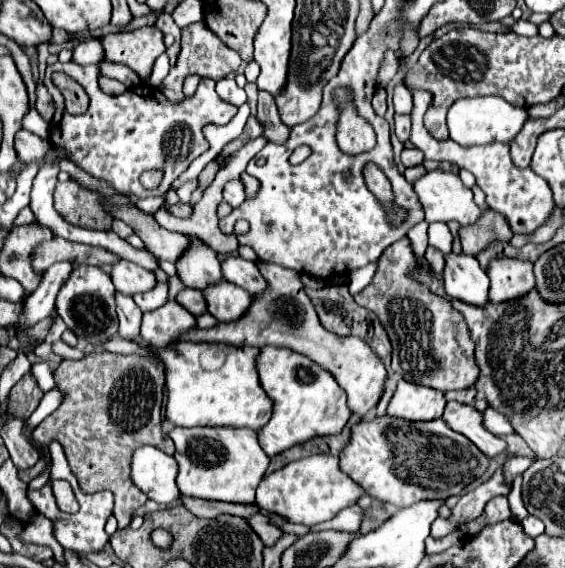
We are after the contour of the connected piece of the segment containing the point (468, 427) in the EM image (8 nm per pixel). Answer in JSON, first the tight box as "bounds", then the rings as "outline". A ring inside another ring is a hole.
{"bounds":[442,402,506,458],"outline":[[[446,402],[442,420],[452,430],[468,436],[490,458],[506,450],[506,442],[486,430],[482,414],[474,406],[460,404],[460,402]]]}

